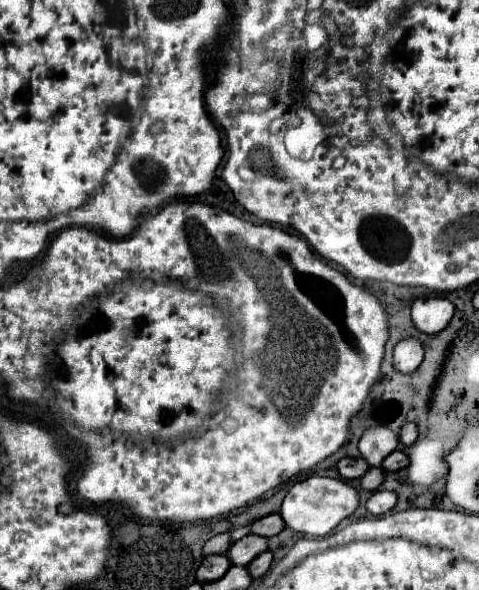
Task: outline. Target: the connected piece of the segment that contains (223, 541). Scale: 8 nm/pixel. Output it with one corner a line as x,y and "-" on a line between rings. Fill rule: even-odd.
217,534
217,536
213,536
209,542
205,542
205,546
203,546
203,556
209,556
209,554
225,554
229,546
231,546
229,534

